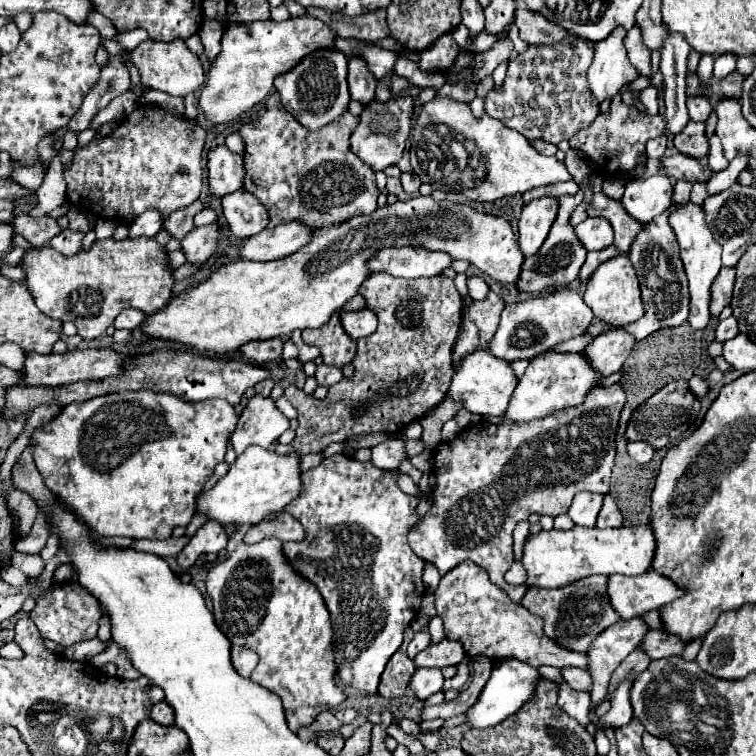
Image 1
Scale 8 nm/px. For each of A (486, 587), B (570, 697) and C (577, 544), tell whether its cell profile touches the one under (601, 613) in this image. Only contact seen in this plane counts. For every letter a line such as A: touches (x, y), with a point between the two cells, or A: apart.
A: touches (547, 634)
B: apart
C: touches (567, 585)

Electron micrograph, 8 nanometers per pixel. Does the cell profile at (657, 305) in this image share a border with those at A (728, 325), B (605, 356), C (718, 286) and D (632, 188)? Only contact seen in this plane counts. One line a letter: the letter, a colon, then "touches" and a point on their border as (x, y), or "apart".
A: apart
B: touches (629, 333)
C: apart
D: touches (656, 216)

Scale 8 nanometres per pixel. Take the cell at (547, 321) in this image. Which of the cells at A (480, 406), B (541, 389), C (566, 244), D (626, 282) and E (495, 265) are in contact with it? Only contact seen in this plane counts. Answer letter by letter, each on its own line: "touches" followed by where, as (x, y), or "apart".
A: touches (496, 356)
B: touches (539, 353)
C: touches (558, 289)
D: touches (588, 306)
E: apart

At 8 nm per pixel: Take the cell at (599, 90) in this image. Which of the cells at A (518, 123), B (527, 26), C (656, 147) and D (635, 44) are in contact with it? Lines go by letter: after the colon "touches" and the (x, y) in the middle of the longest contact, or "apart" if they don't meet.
A: touches (586, 76)
B: apart
C: apart
D: touches (628, 56)

